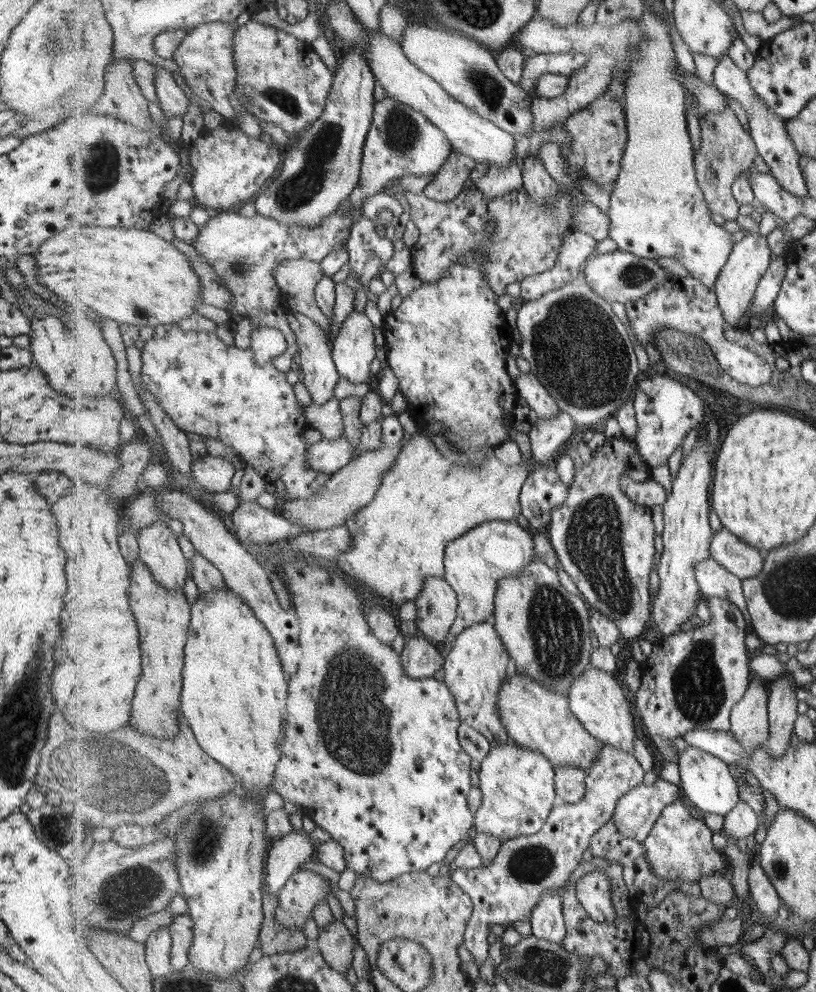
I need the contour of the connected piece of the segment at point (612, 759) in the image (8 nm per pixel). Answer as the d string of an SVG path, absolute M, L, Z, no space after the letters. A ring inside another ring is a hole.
M603 743L593 766L588 772L586 793L580 803L569 804L565 802L555 807L549 815L548 821L537 834L513 838L513 840L502 844L500 852L491 866L467 870L452 868L453 880L471 896L474 903L474 912L468 922L468 930L466 931L465 947L475 958L476 968L481 967L487 956L489 956L491 924L503 924L509 927L517 920L525 920L527 917L531 920L535 906L539 906L539 902L543 898L542 894L549 889L559 891L562 896L566 884L571 880L571 874L581 866L585 850L591 849L593 834L597 834L597 831L603 828L609 822L609 819L613 818L620 798L637 785L640 785L643 782L643 776L645 776L645 771L643 771L639 760L633 754L629 751L619 750L609 743Z

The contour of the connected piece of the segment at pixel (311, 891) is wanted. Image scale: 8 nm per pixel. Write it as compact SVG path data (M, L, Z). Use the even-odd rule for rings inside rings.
M317 872L300 873L294 876L278 892L279 908L275 917L288 930L302 932L303 924L313 918L313 910L319 902L326 902L327 888L331 882Z

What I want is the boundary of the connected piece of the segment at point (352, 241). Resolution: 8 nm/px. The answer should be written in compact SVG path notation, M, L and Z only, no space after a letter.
M358 216L352 226L352 234L348 240L351 270L360 274L360 284L356 290L355 309L365 310L367 294L361 285L369 286L369 280L384 271L386 264L395 253L393 240L384 237L381 228L369 217Z

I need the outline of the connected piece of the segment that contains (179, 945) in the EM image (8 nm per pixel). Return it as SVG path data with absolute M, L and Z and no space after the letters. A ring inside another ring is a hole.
M179 915L170 926L172 949L170 964L175 971L183 971L190 964L189 949L194 942L194 920L189 915Z

